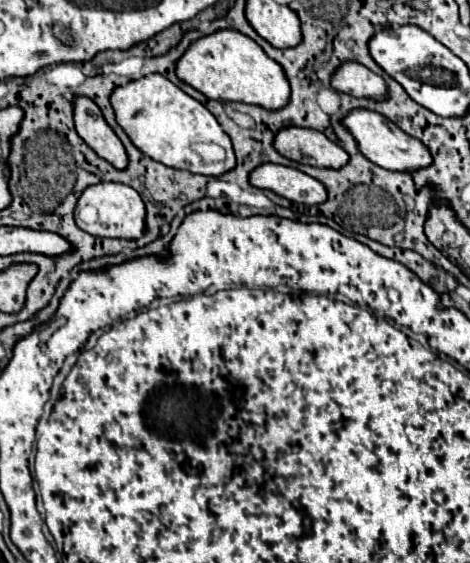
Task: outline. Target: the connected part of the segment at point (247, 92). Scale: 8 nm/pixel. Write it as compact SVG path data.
M222 29L216 31L208 37L202 37L198 41L194 41L188 51L182 55L182 59L176 65L176 75L192 85L196 91L200 91L202 95L206 95L208 99L216 99L216 101L242 101L242 103L252 103L270 111L278 111L280 107L288 105L288 95L290 95L290 87L288 87L288 77L284 75L284 67L280 67L280 63L276 63L274 59L270 59L264 49L252 41L250 37L242 35L240 31L234 29Z

